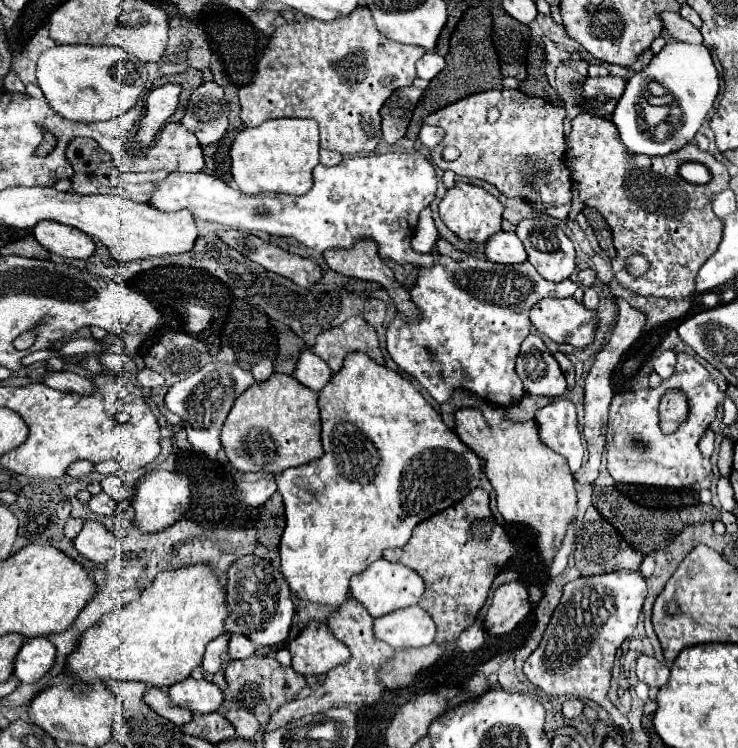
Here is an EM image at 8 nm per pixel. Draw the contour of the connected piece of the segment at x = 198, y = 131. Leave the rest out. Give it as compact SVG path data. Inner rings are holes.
M215 82L201 84L187 106L183 116L183 126L191 130L201 146L219 142L227 132L229 106L223 98L223 88Z

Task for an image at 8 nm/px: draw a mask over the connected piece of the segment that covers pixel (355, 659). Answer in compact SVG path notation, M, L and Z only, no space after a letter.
M347 594L347 600L337 608L337 612L331 612L327 616L327 626L331 630L331 634L341 640L349 652L351 658L345 664L335 666L333 670L329 670L325 674L323 684L305 700L291 700L291 704L283 704L283 708L279 708L279 712L275 712L275 716L269 718L267 728L263 730L273 732L275 728L281 728L283 724L289 724L289 720L299 720L303 716L309 714L321 714L333 706L341 706L341 704L373 704L375 700L379 700L383 688L377 680L377 670L383 662L387 662L393 656L393 648L389 644L385 644L383 640L375 638L373 634L373 618L369 616L369 612L363 608L363 604L359 604L351 594Z

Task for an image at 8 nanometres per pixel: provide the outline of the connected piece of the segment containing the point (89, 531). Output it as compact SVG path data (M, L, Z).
M85 520L83 530L73 540L77 552L97 564L105 564L113 558L115 550L111 548L113 534L97 520Z

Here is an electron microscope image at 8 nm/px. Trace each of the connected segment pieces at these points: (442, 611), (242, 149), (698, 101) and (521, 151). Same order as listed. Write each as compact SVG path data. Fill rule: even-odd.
M475 488L465 500L451 508L437 512L415 526L411 540L403 548L389 548L383 558L413 568L425 582L423 600L419 606L431 614L437 624L435 642L455 640L467 626L475 622L477 612L487 600L493 578L503 570L503 564L519 550L509 540L505 528L493 518L489 510L489 496ZM471 538L471 546L465 546Z
M277 118L257 128L241 130L231 146L231 174L245 194L279 192L307 194L313 184L313 168L319 164L319 128L313 120Z
M669 42L659 54L653 56L653 60L641 72L635 72L627 80L625 92L619 104L615 106L611 120L619 130L621 142L631 152L647 156L665 156L677 152L695 138L705 116L713 108L717 92L719 76L709 50L703 44ZM663 120L669 122L671 136L659 142L653 136L653 128Z
M489 90L489 92L471 94L463 100L457 100L455 104L449 104L449 106L425 116L423 124L439 126L445 132L443 140L431 150L431 160L435 166L439 166L443 170L453 170L457 176L485 180L485 182L493 184L505 196L515 196L515 198L527 200L541 214L547 214L557 220L567 220L569 206L571 206L571 180L569 180L569 172L563 164L563 150L565 150L563 118L565 118L563 108L551 106L541 98L525 96L519 90ZM491 108L499 110L499 118L493 124L487 122L487 112ZM445 146L455 146L461 152L459 160L445 162L441 156L441 150Z

